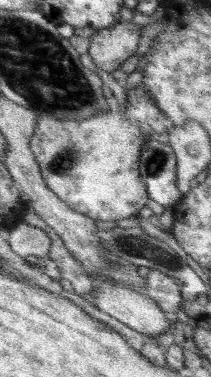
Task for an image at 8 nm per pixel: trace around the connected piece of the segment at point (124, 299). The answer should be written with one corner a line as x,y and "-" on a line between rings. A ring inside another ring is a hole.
103,282
98,291
92,290
87,297
105,314
119,319
141,334
157,337
171,327
160,306
144,292
137,293

